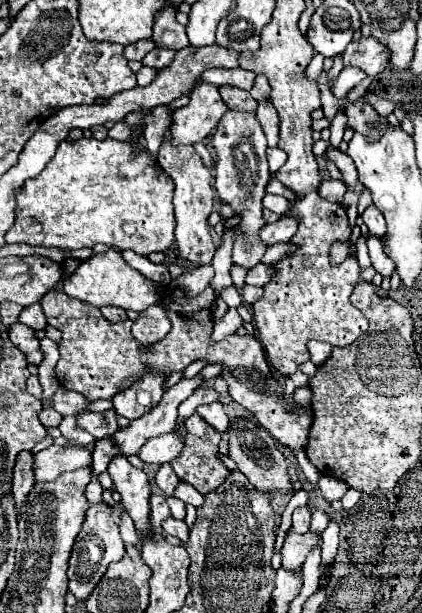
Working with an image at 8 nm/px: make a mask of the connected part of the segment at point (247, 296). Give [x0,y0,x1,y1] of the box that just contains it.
[243,285,263,307]

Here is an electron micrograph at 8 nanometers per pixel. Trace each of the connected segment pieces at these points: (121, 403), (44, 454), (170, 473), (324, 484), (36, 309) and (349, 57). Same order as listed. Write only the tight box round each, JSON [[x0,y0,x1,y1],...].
[[111,371,167,419],[35,445,91,481],[155,463,179,495],[319,475,347,503],[19,303,47,331],[343,37,391,77]]

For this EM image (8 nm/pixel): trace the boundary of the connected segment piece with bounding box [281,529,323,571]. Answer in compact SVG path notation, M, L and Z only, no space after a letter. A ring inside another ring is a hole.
M289 529L285 535L285 545L281 549L281 557L283 557L281 565L289 571L301 569L307 553L311 549L321 549L321 545L323 545L323 541L315 533L313 533L313 537L307 537L307 535L297 535L293 529Z

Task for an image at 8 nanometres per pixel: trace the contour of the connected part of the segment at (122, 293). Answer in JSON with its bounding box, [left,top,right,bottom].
[63,249,161,311]

